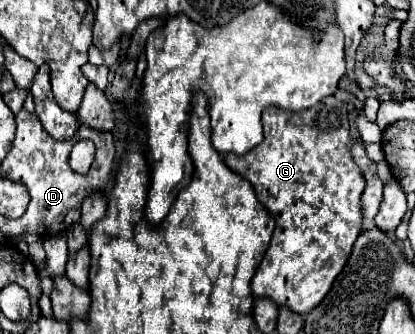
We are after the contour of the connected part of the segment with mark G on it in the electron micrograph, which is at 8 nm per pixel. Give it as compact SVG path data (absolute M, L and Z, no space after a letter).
M325 97L303 113L265 109L261 121L263 141L257 147L243 157L229 155L229 161L223 157L231 171L255 187L259 203L273 211L277 221L251 291L257 299L271 299L279 307L307 315L331 289L361 233L359 201L365 181L351 159L347 105Z

